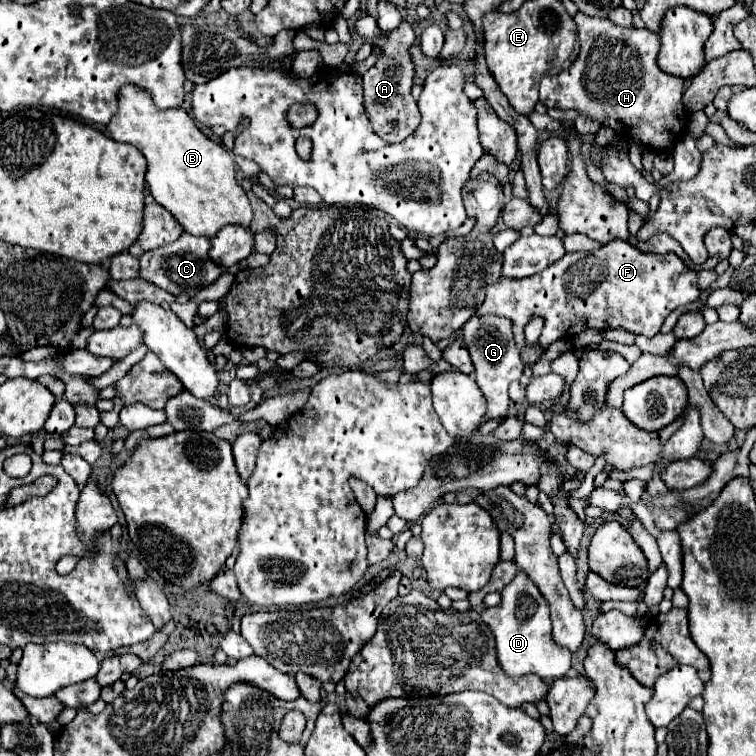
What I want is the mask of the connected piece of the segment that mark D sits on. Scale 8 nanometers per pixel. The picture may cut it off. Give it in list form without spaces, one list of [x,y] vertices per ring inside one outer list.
[[[518,571],[514,581],[508,587],[504,587],[502,603],[496,607],[488,607],[482,613],[482,619],[484,623],[490,625],[496,637],[498,663],[502,671],[506,671],[506,675],[522,677],[522,675],[534,673],[542,677],[544,681],[552,681],[568,673],[572,653],[552,641],[548,605],[544,597],[540,595],[540,591],[536,589],[536,585],[522,571]]]

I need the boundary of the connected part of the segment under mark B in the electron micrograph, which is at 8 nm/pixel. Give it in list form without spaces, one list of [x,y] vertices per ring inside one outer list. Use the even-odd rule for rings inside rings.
[[[126,85],[120,89],[118,99],[120,109],[110,121],[108,131],[112,139],[130,143],[142,151],[148,161],[146,183],[152,197],[174,215],[184,231],[212,239],[226,225],[250,227],[250,199],[236,181],[236,163],[228,149],[202,135],[182,107],[166,111],[156,109],[148,91]]]

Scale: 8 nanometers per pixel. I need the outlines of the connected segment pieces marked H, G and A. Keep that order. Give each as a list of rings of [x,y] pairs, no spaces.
[[[576,13],[580,55],[558,75],[540,81],[540,103],[556,109],[574,109],[584,117],[610,127],[618,139],[628,137],[654,151],[672,151],[684,137],[688,117],[682,105],[684,79],[662,73],[656,65],[660,37],[648,29],[624,29],[608,19]]]
[[[472,315],[460,329],[462,341],[466,343],[466,349],[470,351],[474,371],[476,371],[476,383],[480,391],[484,393],[488,401],[488,413],[490,419],[498,419],[508,415],[508,385],[524,373],[524,363],[520,361],[520,351],[514,341],[512,323],[506,317],[498,315]]]
[[[362,15],[354,23],[354,33],[358,37],[362,37],[366,43],[370,43],[382,51],[378,61],[362,75],[366,115],[368,115],[368,119],[380,139],[390,141],[390,143],[400,143],[408,135],[412,135],[420,123],[420,111],[418,111],[418,105],[412,97],[412,93],[410,93],[410,89],[414,85],[414,73],[416,73],[416,67],[410,57],[410,47],[416,39],[414,29],[410,27],[408,21],[402,21],[396,29],[382,31],[374,17]]]

